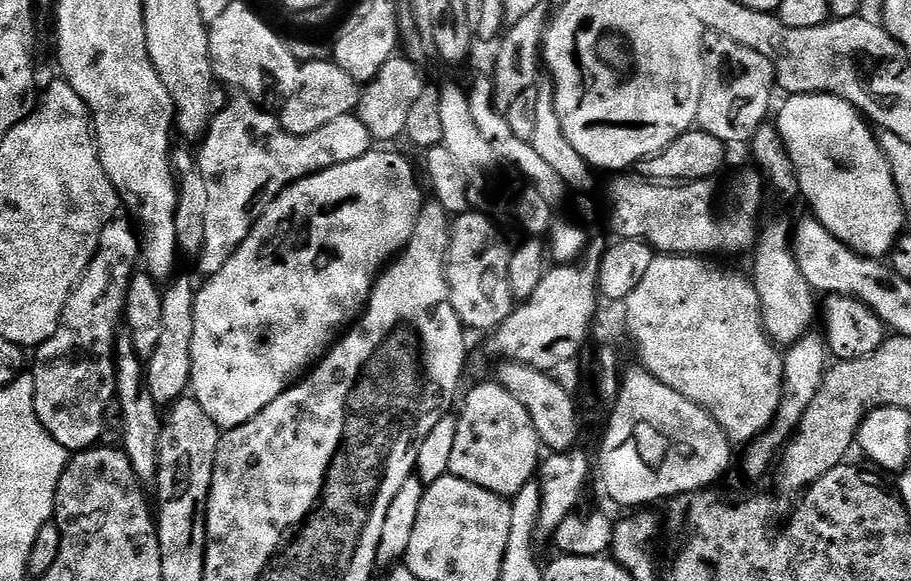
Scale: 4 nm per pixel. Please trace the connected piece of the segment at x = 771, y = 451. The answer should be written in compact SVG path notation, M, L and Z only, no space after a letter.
M812 330L787 345L784 357L784 385L782 399L772 420L772 426L767 432L757 436L751 444L743 449L744 472L752 480L760 480L768 471L773 471L782 449L787 445L791 435L802 422L802 414L810 410L810 402L818 395L818 386L822 386L822 378L830 367L830 353L827 343L819 331Z

